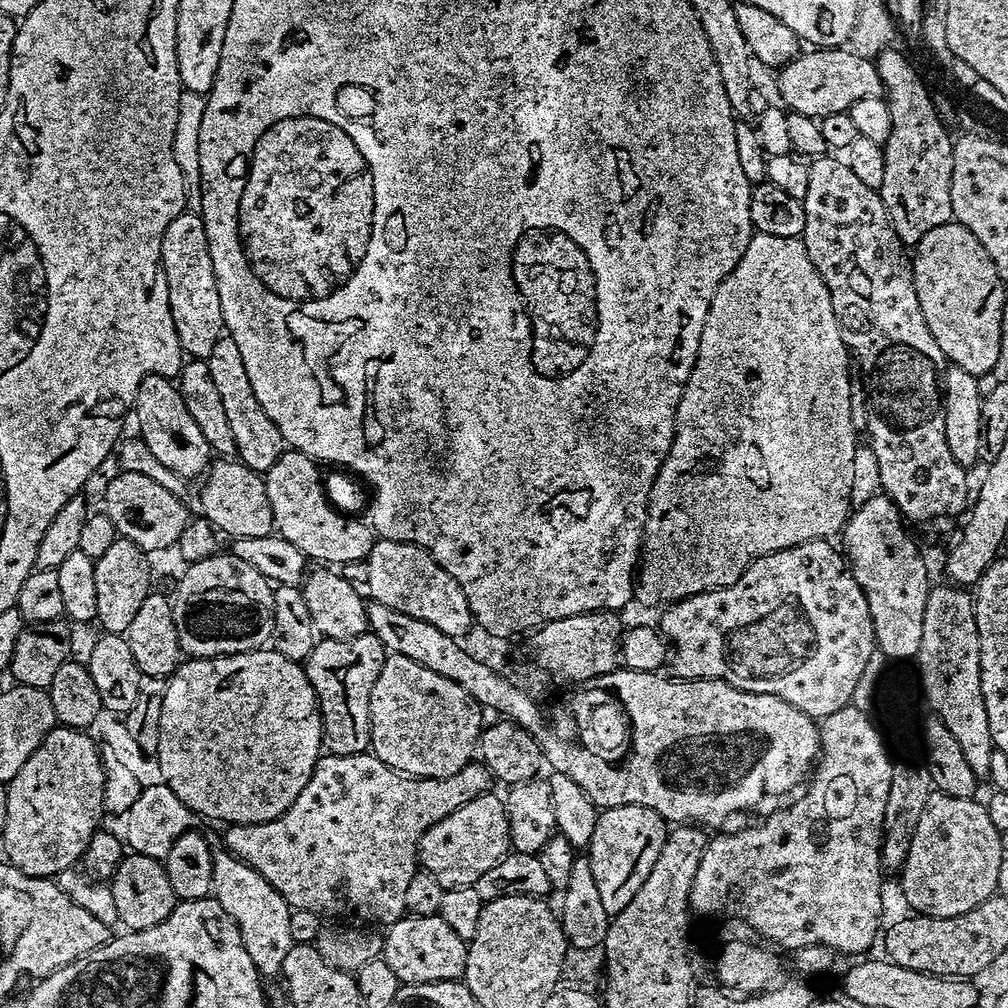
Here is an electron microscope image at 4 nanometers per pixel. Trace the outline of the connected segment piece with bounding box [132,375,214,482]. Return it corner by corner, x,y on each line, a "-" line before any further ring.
144,376
135,394
132,416
136,418
137,435
145,442
152,455
160,464
172,470
187,482
203,477
212,462
213,451
198,422
190,417
190,412
182,400
179,387
167,376

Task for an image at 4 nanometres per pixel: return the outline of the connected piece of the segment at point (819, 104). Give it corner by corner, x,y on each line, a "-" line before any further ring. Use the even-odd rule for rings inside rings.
851,47
817,48
801,51
779,69
776,88
780,91
785,109
815,116
847,112
854,102
862,98
884,96
884,83
876,69
875,59
859,56

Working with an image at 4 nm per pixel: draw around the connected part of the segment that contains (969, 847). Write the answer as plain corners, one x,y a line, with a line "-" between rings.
933,791
930,798
926,798
926,810
922,810
922,818
918,818
918,830
914,830
914,838
910,844
910,854
906,856
900,876
900,888
904,891
904,900
909,904
913,913
922,916
937,916
938,918
954,918
958,914
966,914
966,910
974,910
986,898
990,898
998,889
998,870
1002,866
1002,858
1006,855
1006,848
1000,845
1002,833
999,832
993,822
990,822
990,815
987,814
986,807
983,803
979,804
979,799
973,798
950,798
944,792

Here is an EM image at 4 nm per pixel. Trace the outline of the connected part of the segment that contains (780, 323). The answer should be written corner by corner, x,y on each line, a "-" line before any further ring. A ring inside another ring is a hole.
756,232
748,243
748,252
742,254
738,266
734,266
732,274
723,280
712,296
706,326
702,326
694,370
676,407
676,433
672,439
672,449
662,462
648,495
648,517
644,523
638,575
634,581
637,597
644,596
648,604
667,606
674,600
685,600
699,592
725,588
738,582
740,575
758,558
802,542
835,537
835,532
837,535
843,529
853,507
854,450
858,447
858,434
850,420
849,365
850,353
842,342
838,318
834,318
830,290
826,290
826,282
822,282
818,270
814,270
814,262
810,262
806,254
803,239
774,238
774,234

